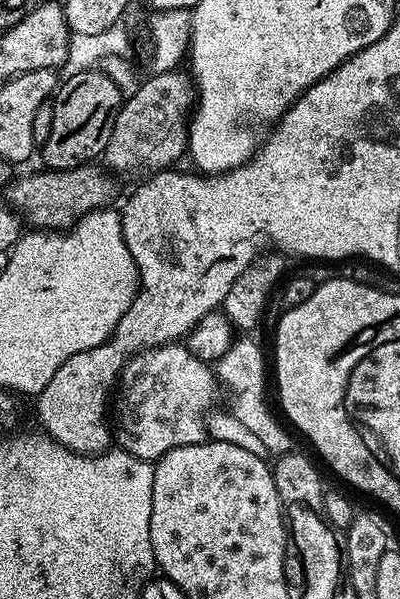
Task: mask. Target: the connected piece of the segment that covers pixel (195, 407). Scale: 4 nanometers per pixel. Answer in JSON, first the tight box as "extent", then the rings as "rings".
{"extent":[110,343,222,462],"rings":[[[183,343],[163,344],[157,348],[145,348],[125,362],[120,379],[114,389],[114,403],[110,412],[116,415],[114,420],[114,444],[117,449],[142,460],[155,462],[164,453],[178,446],[203,444],[206,440],[205,420],[217,407],[216,399],[222,393],[215,371],[207,363],[195,357]]]}

